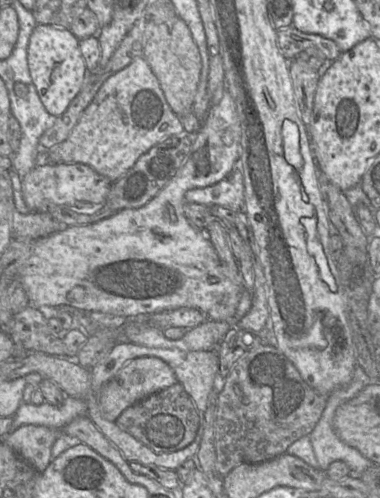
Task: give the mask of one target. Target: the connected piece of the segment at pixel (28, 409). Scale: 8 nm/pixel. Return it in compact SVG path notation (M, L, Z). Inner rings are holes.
M67 396L62 404L53 405L45 401L35 405L23 401L12 417L11 432L22 425L43 425L61 430L75 418L87 415L85 399Z

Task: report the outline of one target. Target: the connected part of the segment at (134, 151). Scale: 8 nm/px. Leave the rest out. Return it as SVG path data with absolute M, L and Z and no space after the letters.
M144 56L110 76L83 111L68 138L47 150L50 163L82 163L115 182L153 146L185 132Z

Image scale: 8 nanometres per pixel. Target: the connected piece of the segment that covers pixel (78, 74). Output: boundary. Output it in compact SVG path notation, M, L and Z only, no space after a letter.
M43 24L34 28L29 39L27 61L32 83L46 111L56 117L68 109L89 74L79 41L70 29Z

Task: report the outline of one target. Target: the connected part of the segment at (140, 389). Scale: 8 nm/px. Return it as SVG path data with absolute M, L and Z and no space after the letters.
M144 356L127 362L100 390L98 403L103 417L116 422L120 414L138 401L177 383L171 367L157 357Z

